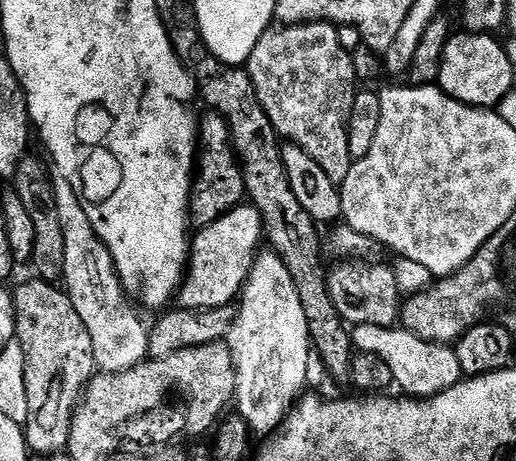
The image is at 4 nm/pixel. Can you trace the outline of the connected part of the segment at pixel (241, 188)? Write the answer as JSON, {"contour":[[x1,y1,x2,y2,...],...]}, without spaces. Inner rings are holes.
{"contour":[[204,113,199,120,199,136,197,139,197,169,193,174,191,188,191,209,189,218,196,227,202,228,213,224,218,218,225,217,230,210,237,209,247,198,243,165,233,144,233,136,229,124,220,114]]}

